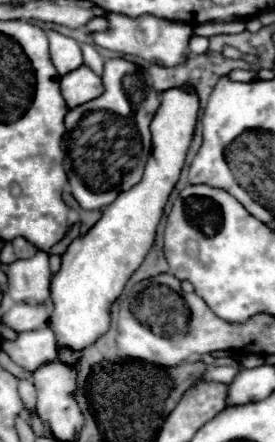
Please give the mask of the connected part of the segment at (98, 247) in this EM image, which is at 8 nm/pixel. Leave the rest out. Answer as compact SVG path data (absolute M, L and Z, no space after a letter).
M182 86L182 90L164 90L162 104L150 124L152 154L146 162L142 182L106 206L102 218L90 228L90 232L76 238L64 252L62 268L52 276L50 284L54 306L50 326L56 334L58 348L68 348L72 352L86 350L108 332L112 304L154 244L156 226L162 218L168 196L180 178L196 120L198 94L194 94L192 86Z

